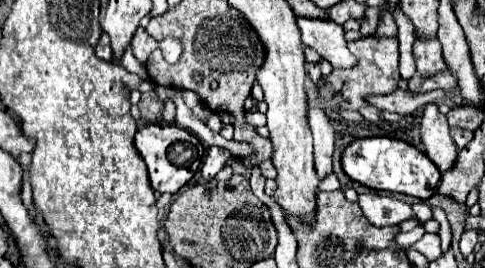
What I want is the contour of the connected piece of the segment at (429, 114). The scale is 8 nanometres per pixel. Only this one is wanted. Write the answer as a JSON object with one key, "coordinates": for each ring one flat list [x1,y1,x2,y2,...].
{"coordinates":[[435,104,425,106,421,118,421,140,425,146,425,154,435,162,441,172,453,168,459,150,449,136,447,118,437,110]]}

